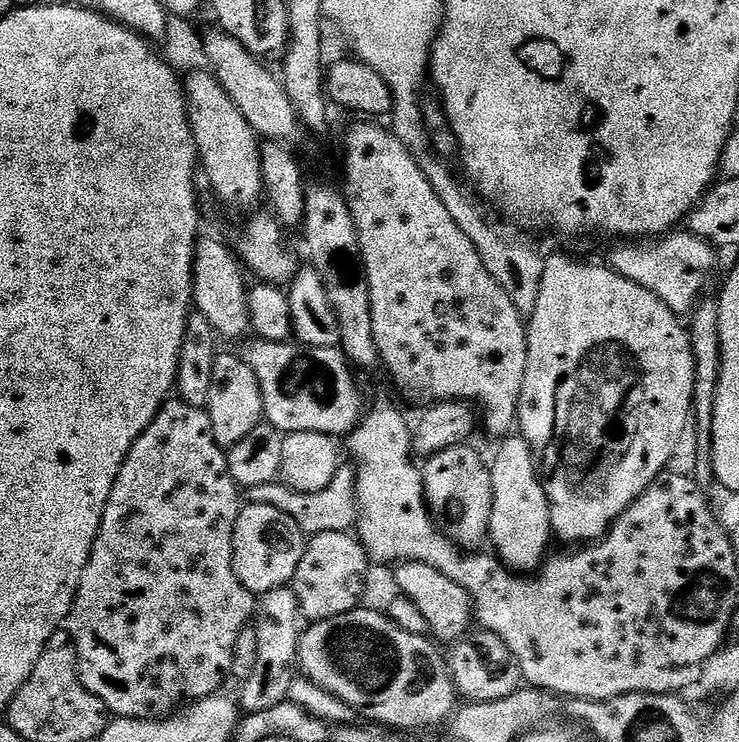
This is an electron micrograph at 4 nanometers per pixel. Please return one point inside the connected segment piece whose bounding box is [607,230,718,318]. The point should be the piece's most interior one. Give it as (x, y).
(675, 267)

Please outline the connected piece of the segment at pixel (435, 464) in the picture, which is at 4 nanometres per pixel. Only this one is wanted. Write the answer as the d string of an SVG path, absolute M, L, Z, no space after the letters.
M459 444L423 461L424 498L441 532L461 550L476 550L489 539L492 469L472 446Z

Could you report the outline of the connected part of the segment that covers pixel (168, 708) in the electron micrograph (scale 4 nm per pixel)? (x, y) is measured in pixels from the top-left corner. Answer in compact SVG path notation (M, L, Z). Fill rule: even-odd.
M179 398L165 400L160 405L160 413L156 415L154 422L134 442L114 482L114 490L110 490L110 498L102 514L102 526L92 547L90 562L86 562L86 570L82 570L82 582L78 586L78 594L72 603L72 612L66 621L66 631L72 636L80 659L80 680L86 686L86 690L90 690L90 694L102 698L113 717L163 720L189 702L205 700L207 696L215 696L223 689L220 687L223 686L224 679L229 679L232 671L234 642L238 642L238 634L242 634L242 630L253 623L258 603L258 597L250 590L246 590L242 582L238 582L232 569L232 539L241 507L241 489L230 474L227 451L221 448L214 438L207 411L190 406Z

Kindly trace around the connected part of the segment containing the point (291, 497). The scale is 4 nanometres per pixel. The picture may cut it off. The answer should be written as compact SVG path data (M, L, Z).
M341 466L336 471L334 482L330 482L326 490L295 492L293 488L287 488L283 482L277 482L249 488L246 496L253 504L274 506L274 510L282 510L286 518L294 518L294 522L298 522L298 526L308 538L327 532L348 532L356 523L356 473L348 466Z

